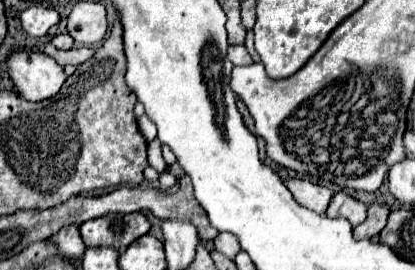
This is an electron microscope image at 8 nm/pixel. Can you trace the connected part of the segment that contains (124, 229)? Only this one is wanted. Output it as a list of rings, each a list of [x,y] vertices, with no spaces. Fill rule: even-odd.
[[[109,213],[109,217],[85,221],[81,225],[81,237],[87,247],[105,245],[123,251],[149,233],[149,227],[151,223],[143,213]]]

